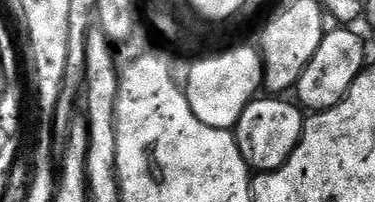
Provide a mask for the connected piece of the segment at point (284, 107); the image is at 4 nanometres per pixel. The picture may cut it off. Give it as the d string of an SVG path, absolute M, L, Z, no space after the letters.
M256 97L249 105L243 107L238 119L234 120L235 140L241 149L241 157L245 157L248 167L255 173L280 171L293 157L293 149L301 141L305 112L298 102L287 97Z

